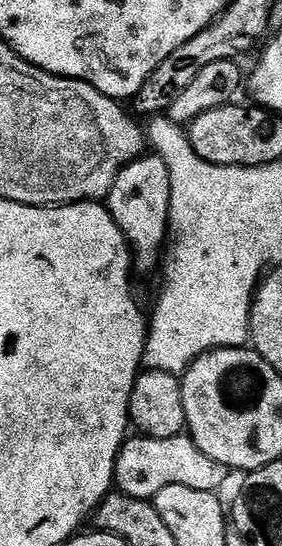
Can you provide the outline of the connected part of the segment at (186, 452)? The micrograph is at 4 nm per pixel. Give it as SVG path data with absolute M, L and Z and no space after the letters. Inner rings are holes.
M141 435L131 436L123 441L122 450L118 453L114 468L114 484L117 492L149 501L164 487L193 487L195 491L218 493L228 477L228 470L216 459L208 459L200 447L183 435L172 439L152 439Z

